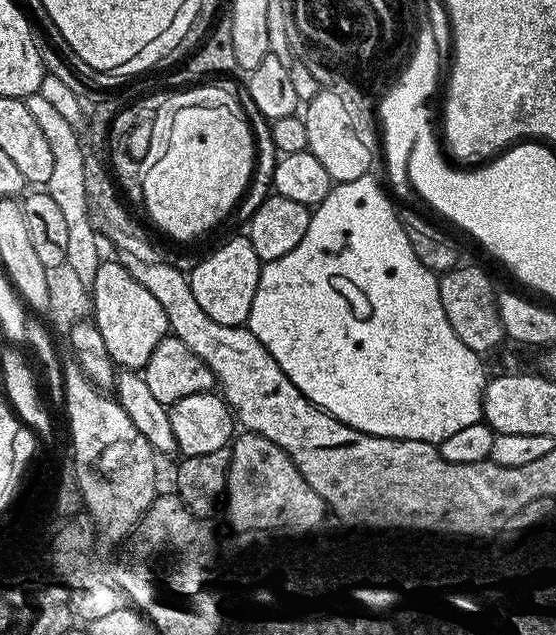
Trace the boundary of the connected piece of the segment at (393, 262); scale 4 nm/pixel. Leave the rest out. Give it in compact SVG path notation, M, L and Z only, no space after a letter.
M367 175L351 181L339 181L331 188L330 193L319 205L313 206L308 223L308 231L304 231L304 239L288 251L288 255L280 255L280 259L272 259L262 266L262 274L256 287L256 299L252 299L252 311L248 328L268 347L272 359L280 363L284 375L296 383L296 387L305 397L328 411L336 419L348 423L365 433L404 439L405 441L428 441L441 443L448 435L456 435L456 431L464 431L464 427L472 427L472 423L483 420L482 392L486 390L488 372L482 366L483 358L471 355L470 349L460 343L460 335L452 331L452 323L448 323L448 315L444 315L444 303L440 303L439 274L429 269L416 257L416 252L409 242L407 226L402 225L394 205L390 202L391 194L383 185Z

